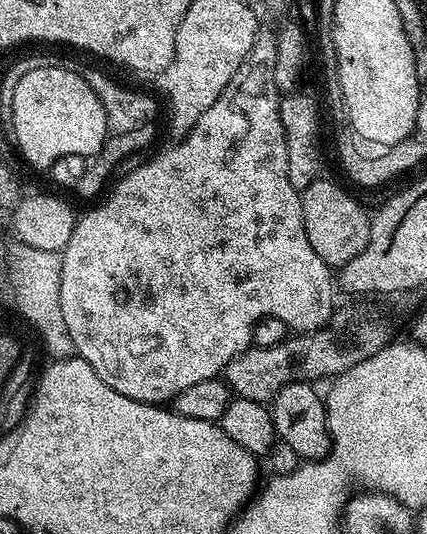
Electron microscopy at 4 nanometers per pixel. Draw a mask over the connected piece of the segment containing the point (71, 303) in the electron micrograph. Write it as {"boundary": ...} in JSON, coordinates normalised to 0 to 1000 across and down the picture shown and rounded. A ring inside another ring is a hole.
{"boundary":[[[607,54],[600,75],[590,82],[590,97],[581,97],[581,105],[571,105],[571,120],[562,120],[562,127],[553,127],[553,142],[543,142],[543,150],[534,150],[534,157],[525,165],[525,172],[515,172],[515,180],[506,187],[506,195],[496,195],[496,202],[487,202],[487,210],[478,210],[478,217],[468,217],[464,230],[433,255],[391,281],[372,285],[363,296],[351,296],[342,305],[323,307],[304,324],[288,324],[286,335],[267,348],[267,358],[232,382],[222,393],[211,393],[201,403],[185,406],[173,419],[169,434],[169,449],[159,449],[159,457],[141,470],[145,485],[145,507],[141,509],[141,586],[150,592],[150,609],[159,614],[159,629],[169,629],[169,644],[178,657],[180,669],[192,670],[206,682],[215,682],[215,689],[225,697],[225,704],[234,704],[234,712],[244,712],[244,719],[253,719],[253,727],[272,727],[272,734],[281,734],[281,742],[300,742],[321,753],[347,753],[354,757],[389,757],[405,749],[422,734],[431,734],[431,727],[450,727],[450,719],[468,719],[468,712],[487,712],[489,708],[508,708],[529,691],[529,684],[539,680],[557,663],[569,663],[574,655],[585,654],[595,640],[595,610],[611,603],[618,596],[644,596],[656,599],[663,610],[689,622],[728,622],[733,618],[752,618],[773,601],[773,594],[782,590],[787,567],[782,567],[782,543],[787,545],[787,521],[778,511],[775,500],[759,494],[759,487],[749,487],[749,479],[740,479],[731,457],[721,457],[721,434],[712,434],[712,404],[707,403],[707,367],[689,350],[684,337],[674,337],[674,270],[670,268],[670,249],[665,247],[665,232],[656,225],[656,174],[646,161],[646,150],[639,148],[639,135],[646,125],[646,94],[649,67],[639,54]]]}

